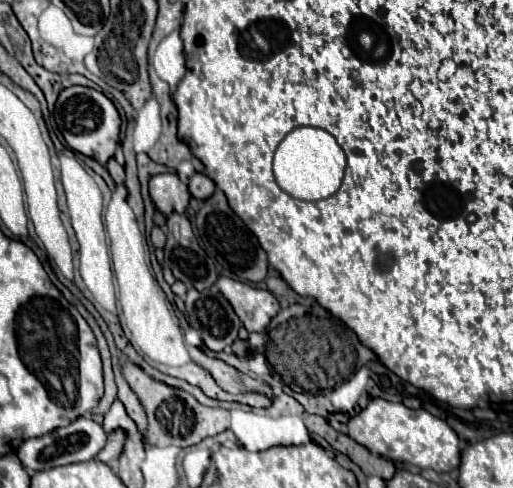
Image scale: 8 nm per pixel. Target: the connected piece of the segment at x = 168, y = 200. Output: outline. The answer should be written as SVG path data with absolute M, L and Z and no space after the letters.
M174 172L154 176L150 180L150 196L164 216L170 216L172 212L184 212L190 202L188 186Z

